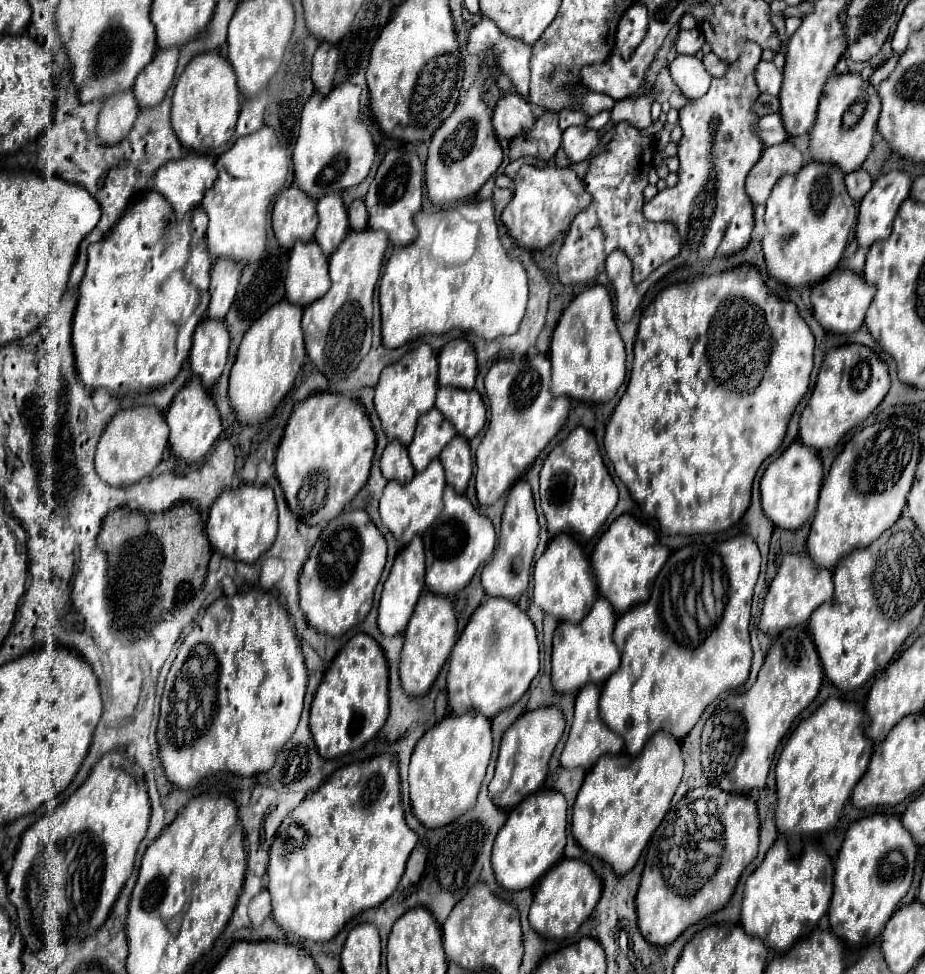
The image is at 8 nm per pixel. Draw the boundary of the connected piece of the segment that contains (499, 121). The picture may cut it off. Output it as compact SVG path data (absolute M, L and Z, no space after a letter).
M511 93L499 99L495 113L493 113L493 127L499 139L513 139L523 137L523 133L531 131L535 125L535 117L531 105L517 93Z

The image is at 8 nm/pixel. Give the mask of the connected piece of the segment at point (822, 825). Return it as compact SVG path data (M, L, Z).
M831 697L789 735L775 765L779 833L797 843L799 837L823 833L839 821L843 805L871 759L873 743L865 735L867 725L869 717L857 703Z

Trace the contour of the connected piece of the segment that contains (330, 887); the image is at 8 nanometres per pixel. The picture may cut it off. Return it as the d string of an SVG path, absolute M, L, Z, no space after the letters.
M385 753L337 769L311 797L303 799L285 817L275 835L267 867L273 919L283 931L295 933L301 939L317 943L331 941L351 917L379 907L395 893L415 843L417 835L407 827L401 807L397 757Z

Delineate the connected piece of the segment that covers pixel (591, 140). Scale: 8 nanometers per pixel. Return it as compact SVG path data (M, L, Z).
M569 127L563 131L563 149L571 163L581 163L593 155L599 145L599 133L593 129Z

